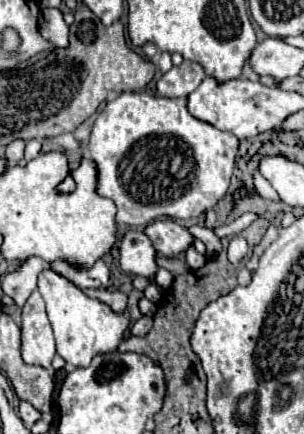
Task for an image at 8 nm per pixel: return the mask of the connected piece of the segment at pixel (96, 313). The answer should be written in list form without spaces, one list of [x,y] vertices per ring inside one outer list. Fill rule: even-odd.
[[[42,270],[38,274],[38,290],[46,302],[48,320],[54,328],[56,348],[58,354],[74,364],[74,366],[88,366],[96,354],[112,352],[118,348],[124,332],[130,326],[130,320],[124,314],[114,314],[106,304],[88,298],[76,284],[72,284],[66,276],[54,270]]]

